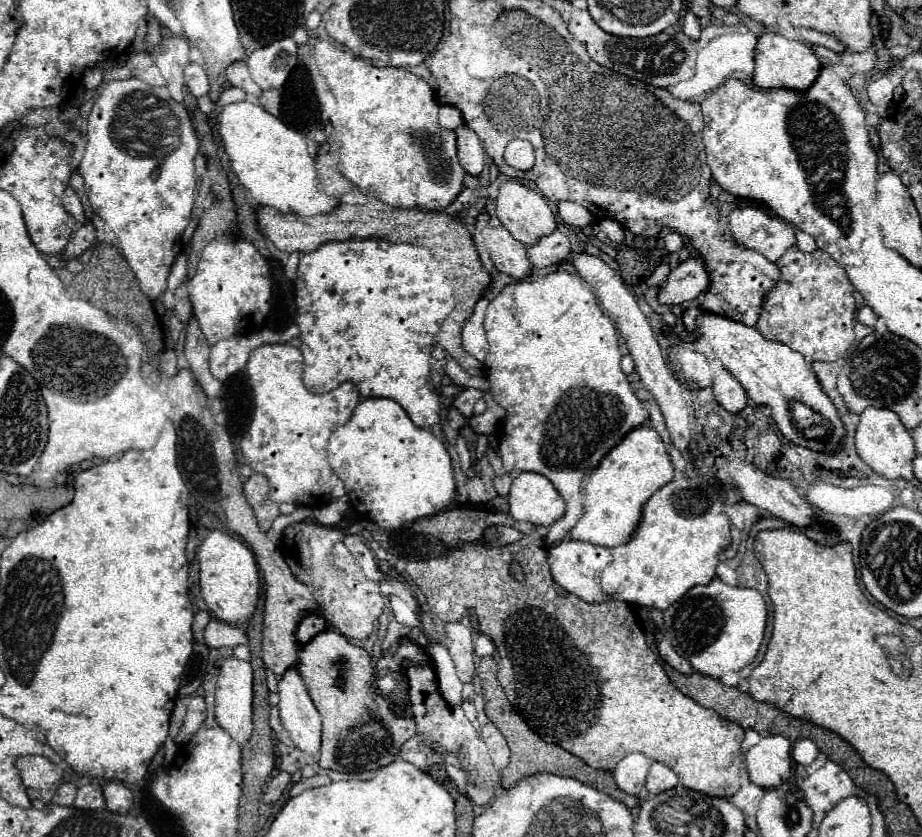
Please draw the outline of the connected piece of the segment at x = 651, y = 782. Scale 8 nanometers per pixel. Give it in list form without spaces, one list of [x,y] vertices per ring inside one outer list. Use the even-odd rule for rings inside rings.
[[[654,761],[650,765],[650,771],[646,775],[648,793],[656,795],[656,793],[662,793],[662,791],[666,791],[670,787],[676,787],[676,785],[678,785],[678,779],[676,779],[676,775],[670,767],[666,767],[664,763],[658,763],[658,761]]]

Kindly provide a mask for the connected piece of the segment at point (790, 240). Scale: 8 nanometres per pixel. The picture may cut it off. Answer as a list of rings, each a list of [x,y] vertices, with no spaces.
[[[742,207],[730,213],[730,231],[736,243],[764,253],[776,262],[796,241],[796,227],[780,217],[766,215],[756,207]]]

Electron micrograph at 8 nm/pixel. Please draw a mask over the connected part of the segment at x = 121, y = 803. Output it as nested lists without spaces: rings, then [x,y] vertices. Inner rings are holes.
[[[110,781],[104,787],[104,797],[108,801],[108,809],[116,813],[126,813],[132,803],[132,791],[120,783],[120,781]]]

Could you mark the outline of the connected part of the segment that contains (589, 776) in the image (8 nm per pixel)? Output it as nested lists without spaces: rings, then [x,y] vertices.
[[[482,657],[480,659],[480,667],[478,667],[478,677],[482,679],[482,689],[484,689],[484,699],[486,699],[486,715],[492,719],[492,723],[498,725],[498,729],[502,731],[502,735],[506,737],[508,741],[508,747],[512,749],[512,761],[510,765],[504,769],[502,773],[502,785],[504,787],[512,787],[514,783],[518,783],[520,779],[528,777],[528,775],[534,775],[534,773],[554,773],[554,775],[564,775],[564,777],[574,777],[578,779],[580,783],[586,783],[586,785],[592,785],[600,791],[604,791],[606,795],[612,795],[612,799],[620,801],[620,803],[626,803],[630,799],[628,793],[620,791],[616,787],[616,781],[612,777],[610,771],[602,771],[602,769],[592,769],[588,767],[582,759],[578,759],[576,755],[568,753],[566,749],[558,747],[558,745],[552,745],[552,743],[546,743],[544,739],[540,739],[516,713],[514,709],[510,707],[508,699],[506,699],[506,693],[504,689],[498,685],[498,681],[494,679],[494,673],[496,671],[496,661],[492,657]]]

